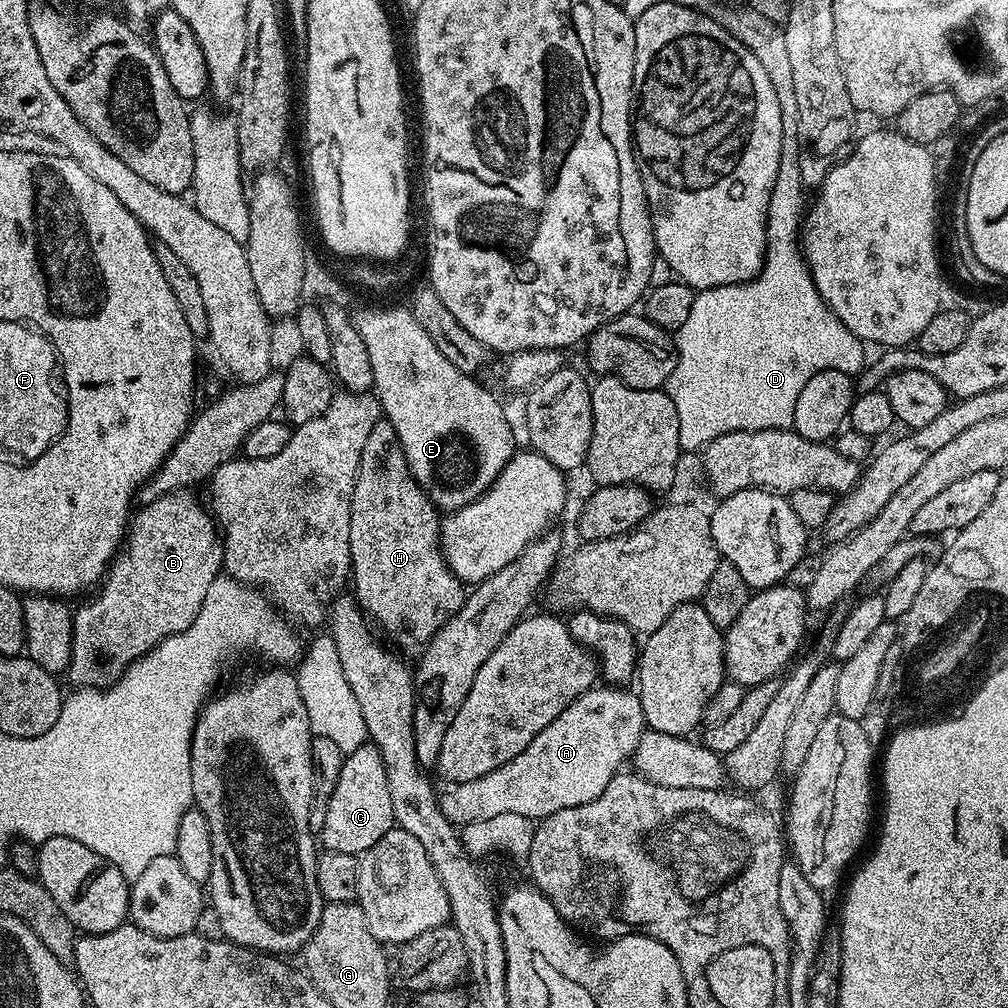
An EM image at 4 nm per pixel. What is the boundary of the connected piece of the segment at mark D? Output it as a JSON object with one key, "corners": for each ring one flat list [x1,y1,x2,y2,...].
{"corners":[[751,6,715,13,714,19,734,38,738,38,738,42,742,42,742,46,758,58,762,70,770,74,770,86,774,86,774,94,778,94,778,110,782,110,782,158,778,158,778,178,774,178,774,190,770,192,762,270,753,280,741,284,699,289,686,322,682,322,674,334,676,365,666,391,674,402,674,410,678,410,678,442,685,453,699,453,722,434,792,428,798,394,802,394,802,386,806,386,814,374,826,370,856,374,866,364,864,341,850,334,850,330,846,330,846,326,842,326,839,318,828,309,827,302,814,286,814,278,804,259,802,225,806,220,806,189,799,161,801,140,797,95,794,94,793,67,786,50,784,29,775,19,764,18]]}

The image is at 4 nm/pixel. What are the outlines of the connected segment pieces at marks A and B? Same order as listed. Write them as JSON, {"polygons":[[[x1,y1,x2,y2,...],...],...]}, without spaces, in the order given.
{"polygons":[[[593,686,584,692,542,734,522,750,510,762,506,762,498,770,490,774,482,774,482,778,474,778,470,782,452,784,449,792,439,797,440,809,445,818,457,826,482,823,486,819,495,818,500,814,520,814,533,822,539,822,546,816,552,816,558,810,570,806,582,806,586,802,594,802,606,786,621,771,624,763,631,761,636,755,638,746,646,731,644,711,640,705,639,695,635,691,627,692,624,686]],[[192,490,166,493,141,507,126,529,126,546,106,569,102,583,72,614,72,653,66,676,81,688,110,688,124,671,166,638,186,630,206,602,206,590,224,567,224,541,209,509,200,505]]]}

